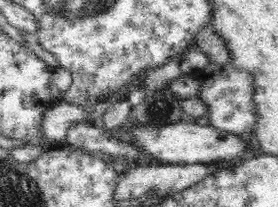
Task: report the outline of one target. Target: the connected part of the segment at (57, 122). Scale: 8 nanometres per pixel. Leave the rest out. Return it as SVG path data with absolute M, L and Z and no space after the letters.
M105 100L103 103L95 105L91 111L85 111L87 107L69 105L67 102L44 111L43 119L40 123L42 135L53 141L66 141L68 127L76 121L93 123L96 119L102 119L105 110L111 107L111 103Z

